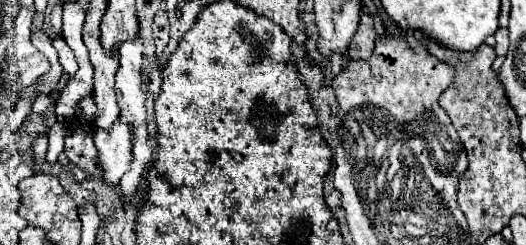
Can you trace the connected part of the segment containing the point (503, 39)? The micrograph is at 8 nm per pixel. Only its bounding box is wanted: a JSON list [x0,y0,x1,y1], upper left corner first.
[495,28,509,56]

